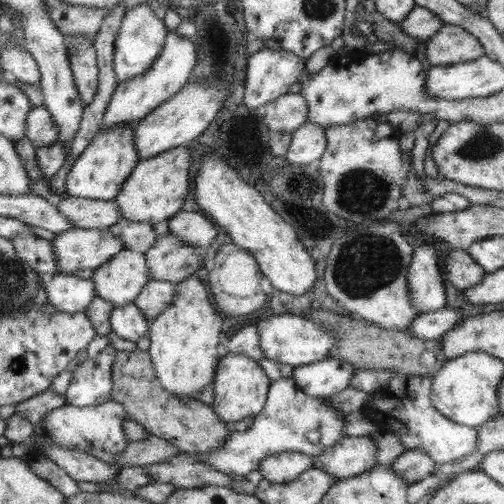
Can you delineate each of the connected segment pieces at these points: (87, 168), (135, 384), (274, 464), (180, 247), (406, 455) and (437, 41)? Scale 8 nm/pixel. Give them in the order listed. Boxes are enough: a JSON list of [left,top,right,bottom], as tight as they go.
[[66,121,140,200],[111,349,233,455],[259,452,315,484],[144,230,204,283],[391,449,436,484],[426,24,486,66]]

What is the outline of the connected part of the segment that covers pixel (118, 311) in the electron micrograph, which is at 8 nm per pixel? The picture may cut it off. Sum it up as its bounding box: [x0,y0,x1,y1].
[110,303,150,342]

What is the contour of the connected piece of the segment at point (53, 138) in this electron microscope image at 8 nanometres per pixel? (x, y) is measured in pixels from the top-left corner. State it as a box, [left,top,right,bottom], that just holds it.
[26,105,60,148]

